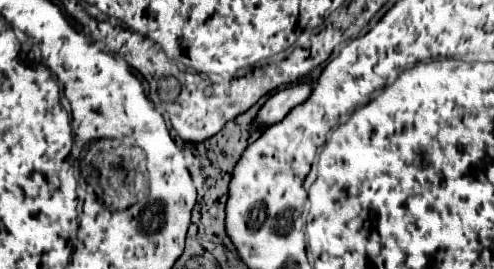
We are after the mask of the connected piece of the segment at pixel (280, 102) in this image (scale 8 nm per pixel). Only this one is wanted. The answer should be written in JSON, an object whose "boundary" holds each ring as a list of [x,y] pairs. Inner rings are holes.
{"boundary":[[[297,84],[293,88],[285,88],[281,92],[277,92],[275,96],[271,96],[265,106],[259,110],[259,116],[257,116],[257,122],[261,124],[275,124],[279,120],[285,118],[287,112],[291,112],[295,106],[303,104],[309,96],[311,96],[311,84]]]}

